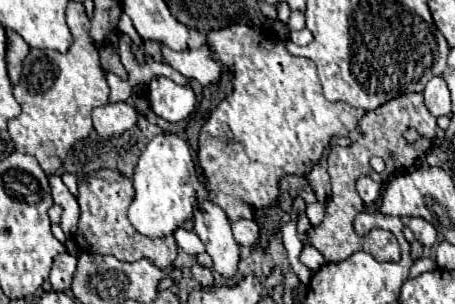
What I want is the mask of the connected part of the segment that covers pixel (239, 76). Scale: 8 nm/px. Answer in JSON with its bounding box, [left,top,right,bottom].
[198,24,358,222]

